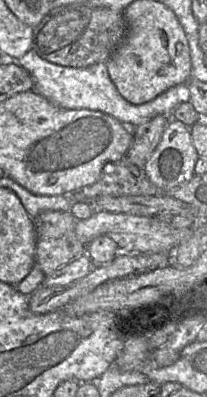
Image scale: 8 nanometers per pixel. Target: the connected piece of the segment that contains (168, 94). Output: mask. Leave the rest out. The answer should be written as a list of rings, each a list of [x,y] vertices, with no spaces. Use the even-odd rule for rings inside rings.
[[[32,48],[21,58],[18,65],[24,68],[33,80],[32,91],[44,97],[53,105],[62,109],[89,109],[100,111],[117,119],[124,125],[135,128],[157,115],[171,117],[172,111],[181,103],[190,102],[190,91],[187,84],[173,86],[155,99],[134,105],[126,101],[111,81],[107,63],[99,63],[86,68],[60,66],[42,59]]]

